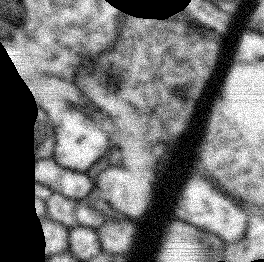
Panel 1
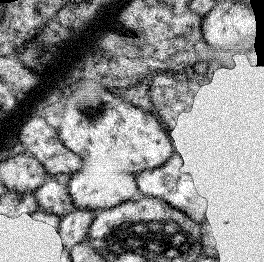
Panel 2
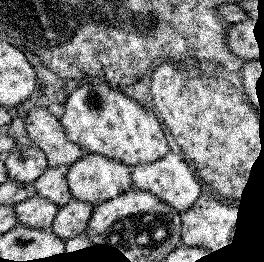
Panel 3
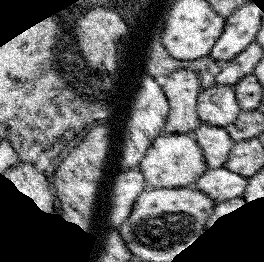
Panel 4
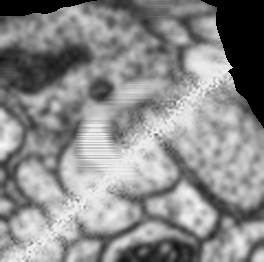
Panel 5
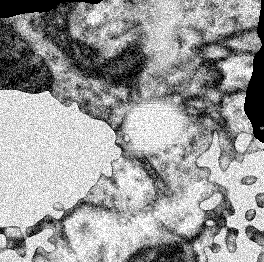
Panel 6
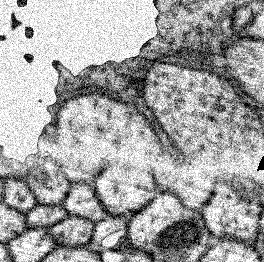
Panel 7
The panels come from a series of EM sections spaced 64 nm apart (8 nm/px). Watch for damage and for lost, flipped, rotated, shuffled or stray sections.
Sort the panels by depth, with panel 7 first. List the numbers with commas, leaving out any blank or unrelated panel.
7, 4, 6, 3, 2, 5, 1

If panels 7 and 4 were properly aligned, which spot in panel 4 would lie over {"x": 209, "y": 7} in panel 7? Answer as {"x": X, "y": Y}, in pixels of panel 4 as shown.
{"x": 9, "y": 112}

